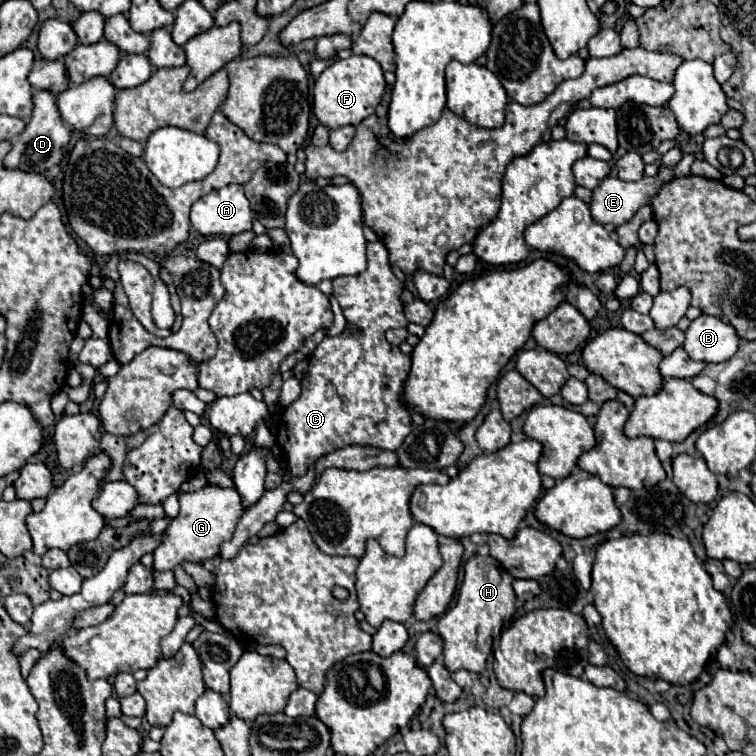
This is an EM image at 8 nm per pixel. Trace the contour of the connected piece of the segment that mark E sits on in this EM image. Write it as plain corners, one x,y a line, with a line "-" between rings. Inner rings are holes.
660,166
654,178
644,176
638,182
624,182
618,176
608,176
594,192
590,202
590,214
600,224
622,226
628,222
640,206
660,190
660,186
674,176
674,170

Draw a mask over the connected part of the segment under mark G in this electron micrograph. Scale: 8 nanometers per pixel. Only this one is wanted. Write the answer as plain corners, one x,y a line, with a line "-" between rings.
206,484
198,492
180,494
180,514
166,528
164,542
154,550
154,570
172,570
184,560
202,562
220,554
220,544
232,538
238,520
244,514
244,504
236,488
222,488
216,484

